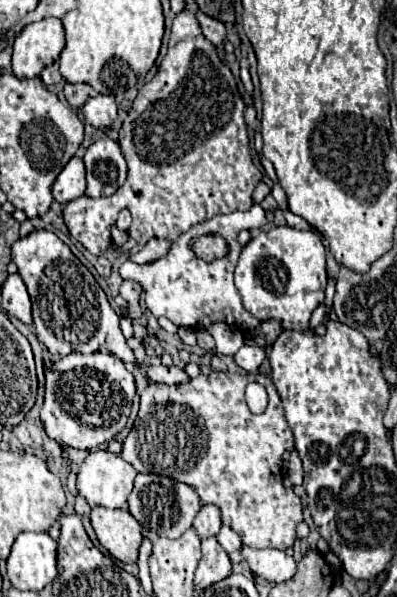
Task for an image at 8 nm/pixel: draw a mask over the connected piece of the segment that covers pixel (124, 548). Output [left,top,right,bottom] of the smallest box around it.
[91,509,143,563]

